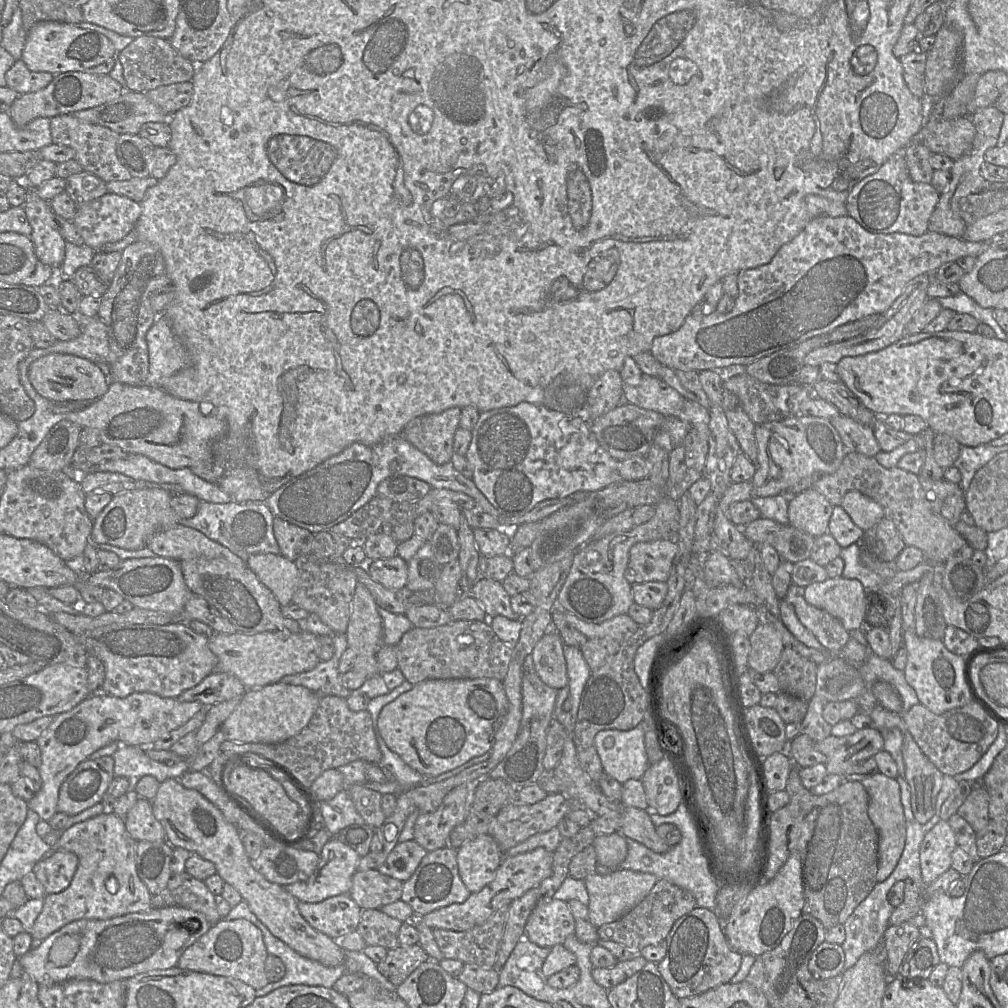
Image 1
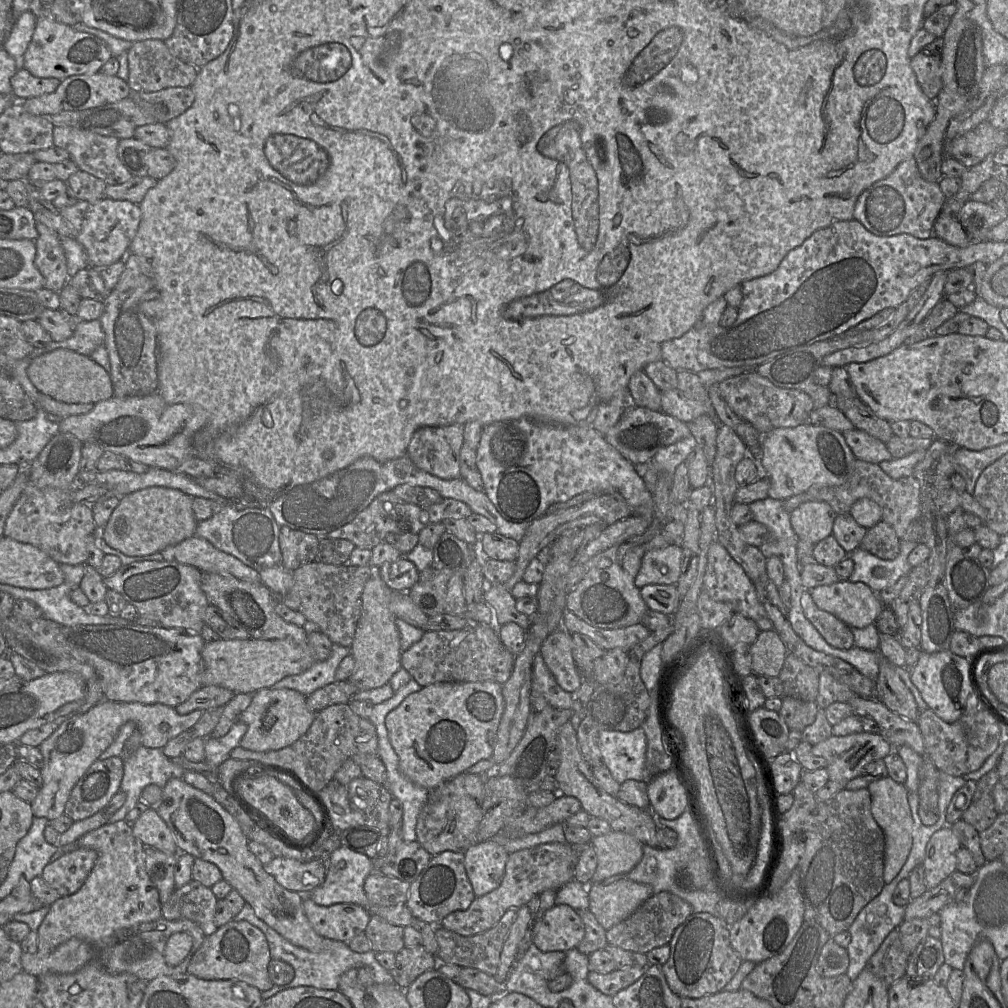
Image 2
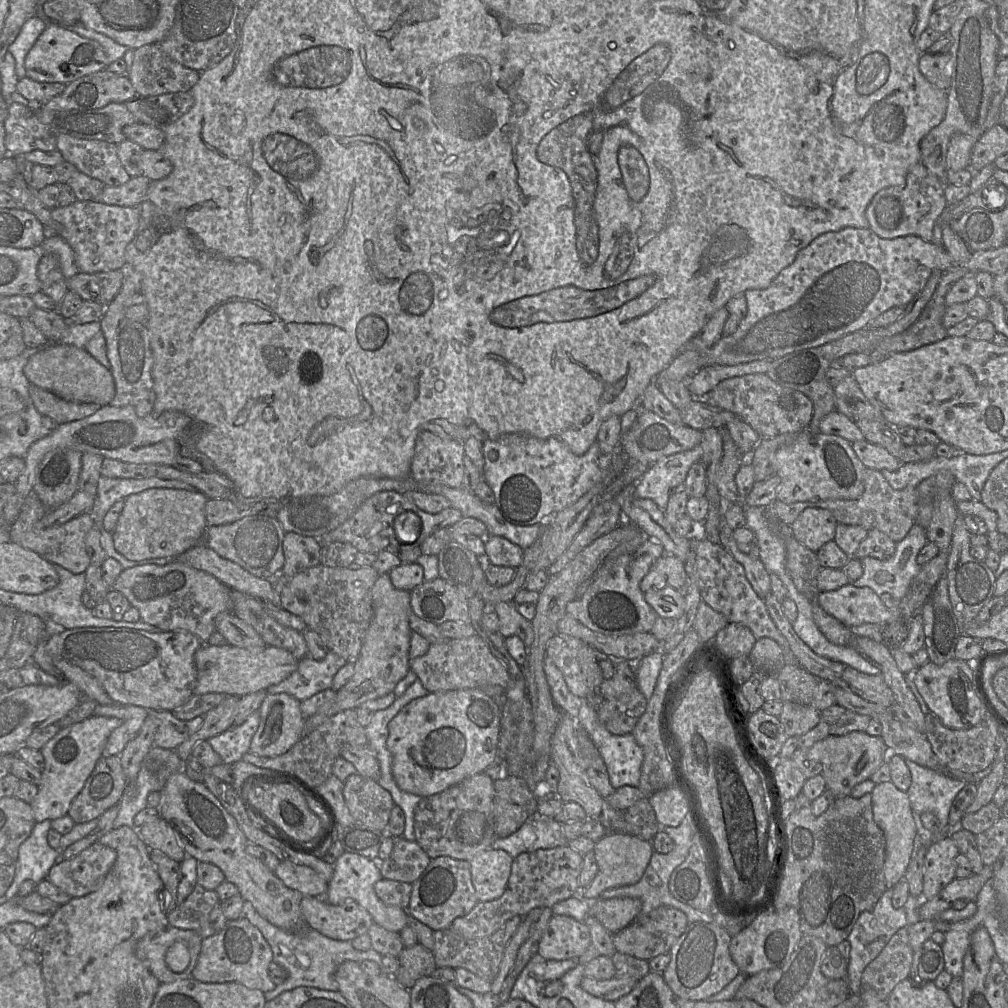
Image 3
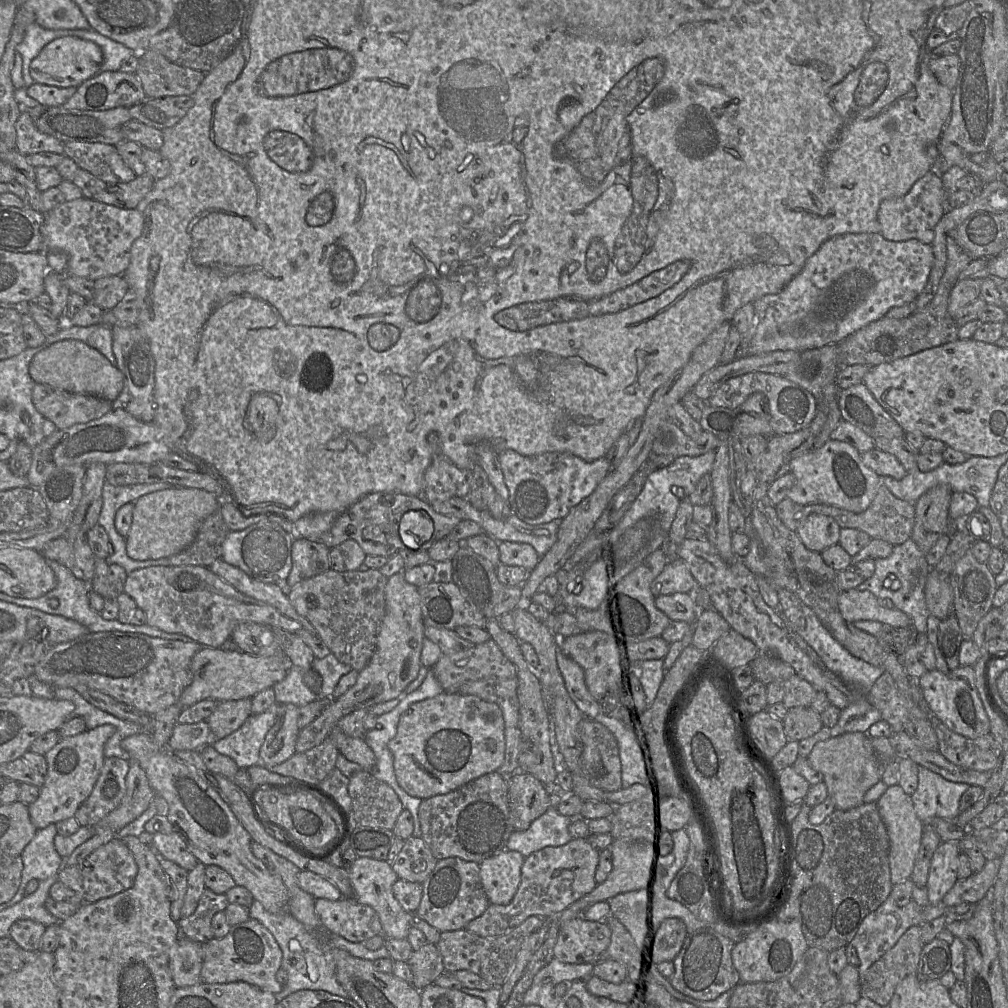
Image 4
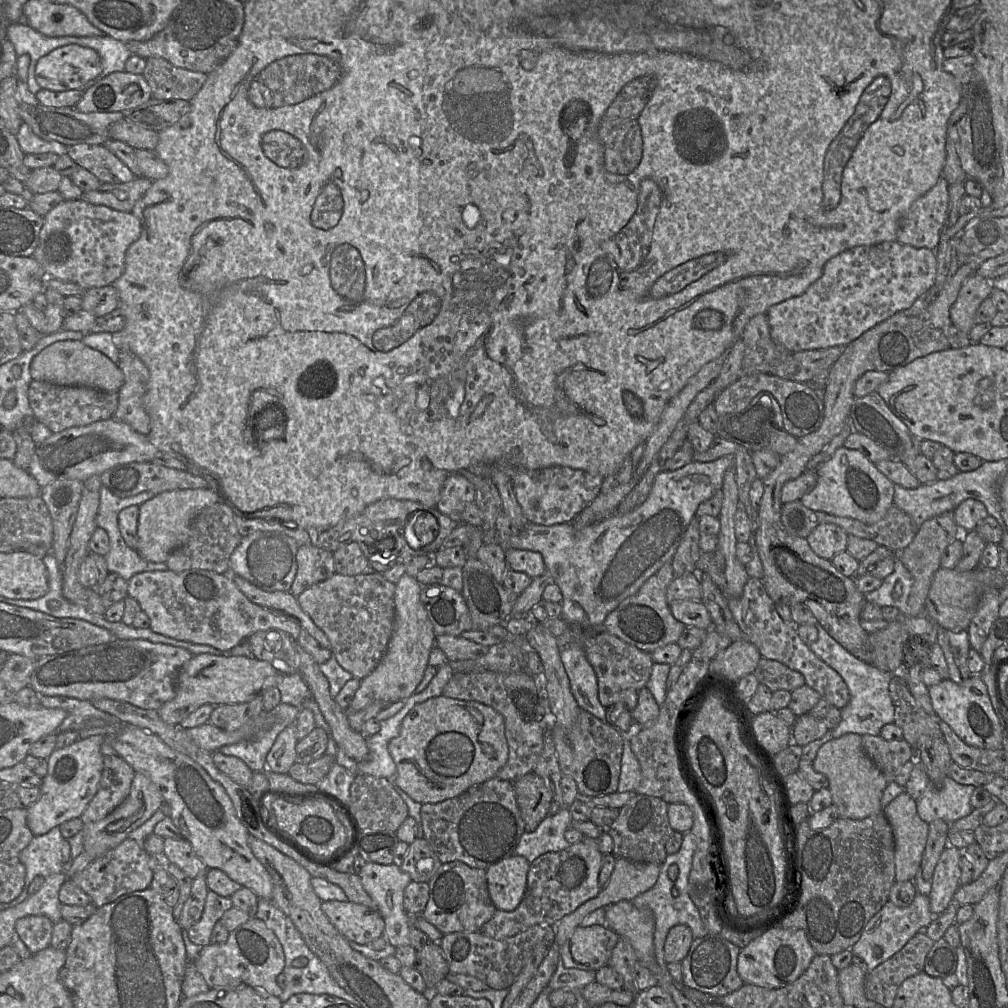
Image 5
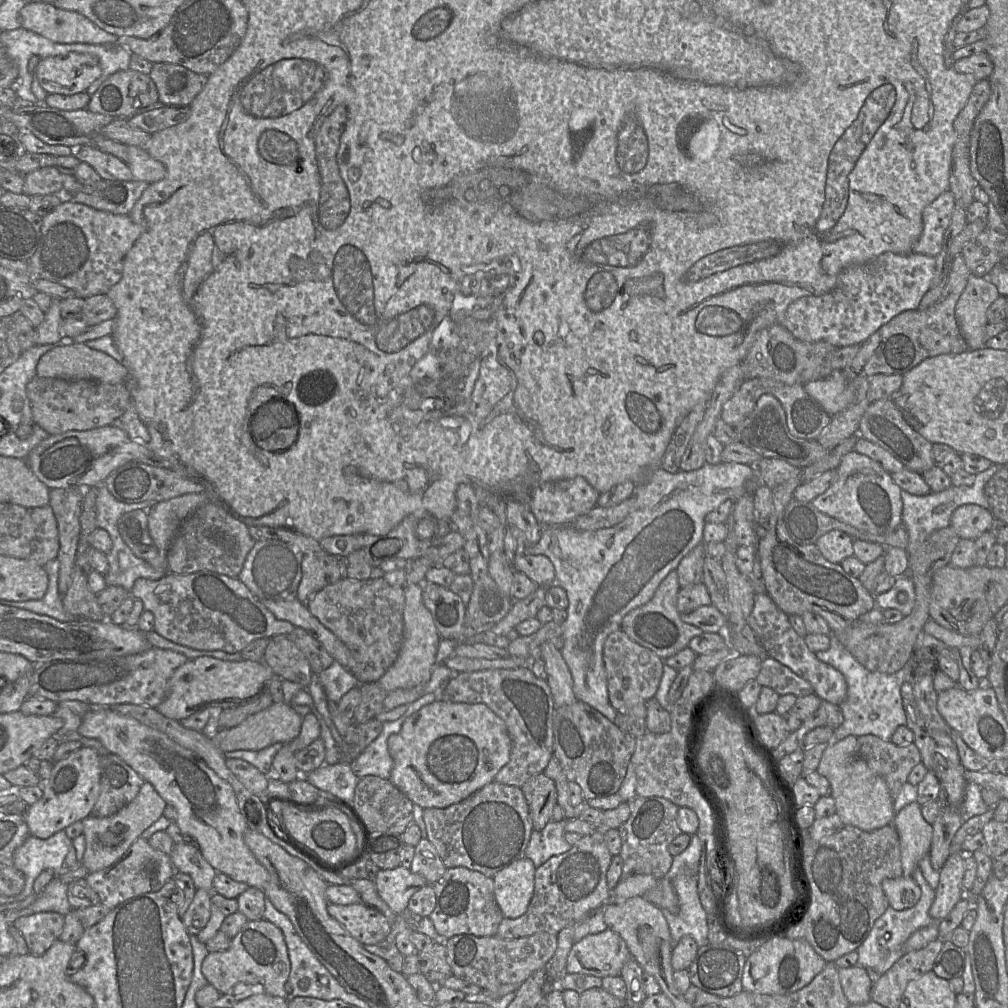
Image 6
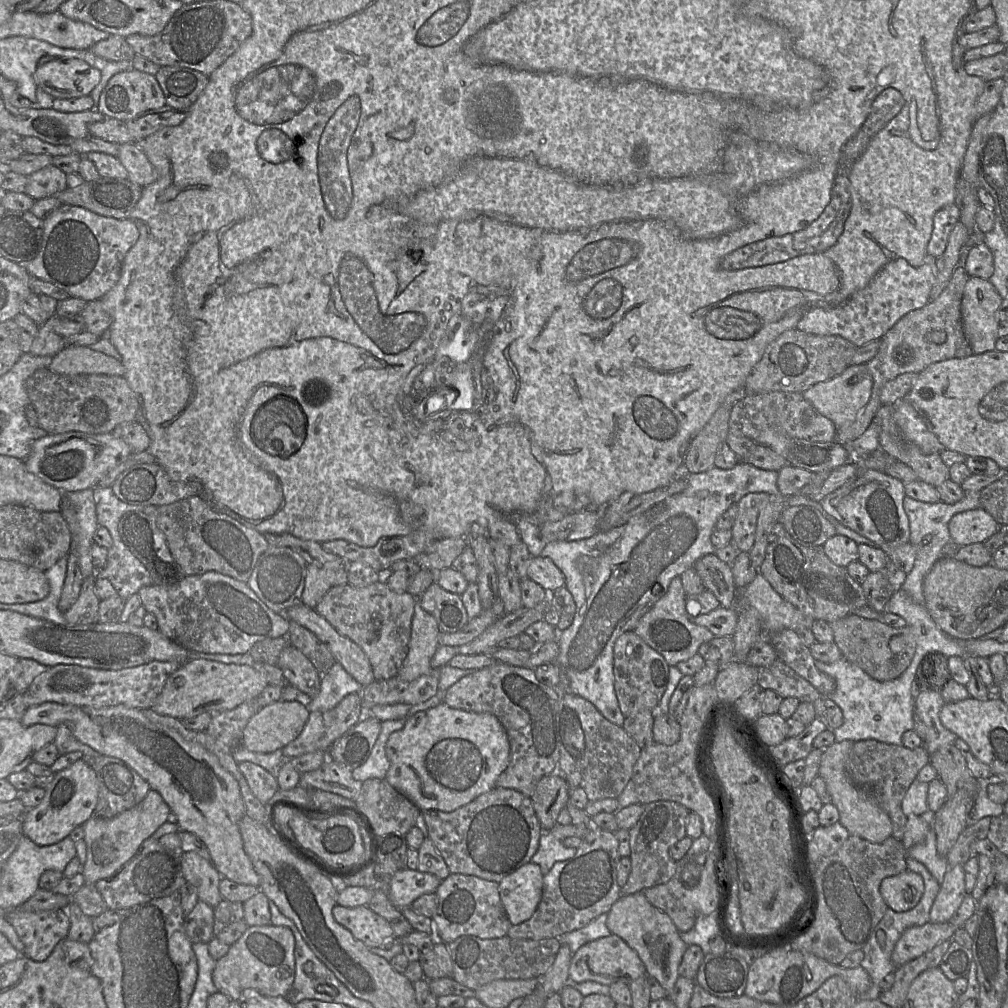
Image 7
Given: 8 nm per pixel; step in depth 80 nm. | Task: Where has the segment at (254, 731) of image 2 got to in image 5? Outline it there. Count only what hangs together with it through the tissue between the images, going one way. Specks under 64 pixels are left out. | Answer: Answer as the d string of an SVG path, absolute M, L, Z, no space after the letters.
M295 724L286 726L276 737L266 757L266 768L270 771L288 774L296 762L297 730Z

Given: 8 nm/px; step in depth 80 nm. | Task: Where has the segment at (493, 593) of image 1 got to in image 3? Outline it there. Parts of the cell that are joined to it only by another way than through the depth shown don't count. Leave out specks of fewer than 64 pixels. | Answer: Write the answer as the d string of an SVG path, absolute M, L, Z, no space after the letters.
M507 601L498 602L490 608L498 615L498 632L505 638L512 635L520 637L528 649L534 640L532 623L519 613L517 606L515 601Z

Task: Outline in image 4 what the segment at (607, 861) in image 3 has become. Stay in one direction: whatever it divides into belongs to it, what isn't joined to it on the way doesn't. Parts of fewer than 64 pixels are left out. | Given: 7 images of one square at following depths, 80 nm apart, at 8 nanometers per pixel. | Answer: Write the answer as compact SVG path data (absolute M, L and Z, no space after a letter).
M614 839L608 847L608 850L611 852L612 869L606 880L596 885L590 893L586 894L571 904L567 909L562 911L557 916L559 924L562 924L567 920L580 917L580 915L589 906L597 902L608 901L618 894L637 891L647 885L659 854L657 846L648 842L638 842L628 839Z

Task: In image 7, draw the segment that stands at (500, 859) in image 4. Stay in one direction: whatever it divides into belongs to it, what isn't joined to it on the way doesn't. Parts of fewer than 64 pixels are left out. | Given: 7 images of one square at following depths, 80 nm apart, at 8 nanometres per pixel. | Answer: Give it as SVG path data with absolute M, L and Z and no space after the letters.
M531 861L498 883L501 902L512 925L528 920L537 909L543 876L540 866Z

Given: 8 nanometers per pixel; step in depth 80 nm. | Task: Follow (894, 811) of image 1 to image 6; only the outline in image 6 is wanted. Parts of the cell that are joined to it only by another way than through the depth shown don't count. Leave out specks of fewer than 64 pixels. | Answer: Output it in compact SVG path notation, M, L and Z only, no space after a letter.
M912 802L895 813L893 822L899 836L902 875L911 876L925 854L929 854L932 825L921 813L921 805Z

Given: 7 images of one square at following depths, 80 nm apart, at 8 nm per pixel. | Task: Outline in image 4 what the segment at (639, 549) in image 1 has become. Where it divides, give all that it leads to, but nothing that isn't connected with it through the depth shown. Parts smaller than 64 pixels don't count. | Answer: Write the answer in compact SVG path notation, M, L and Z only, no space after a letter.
M679 558L669 561L662 572L651 583L653 595L669 595L674 593L690 594L697 582L687 564Z

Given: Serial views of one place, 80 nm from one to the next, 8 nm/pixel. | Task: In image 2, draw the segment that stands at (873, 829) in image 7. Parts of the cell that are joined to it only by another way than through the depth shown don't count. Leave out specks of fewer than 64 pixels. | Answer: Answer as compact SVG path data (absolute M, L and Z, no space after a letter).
M862 731L846 736L832 735L828 739L812 746L815 756L827 761L827 772L829 780L846 785L851 779L864 775L865 767L876 760L883 760L894 747L884 740L879 733Z

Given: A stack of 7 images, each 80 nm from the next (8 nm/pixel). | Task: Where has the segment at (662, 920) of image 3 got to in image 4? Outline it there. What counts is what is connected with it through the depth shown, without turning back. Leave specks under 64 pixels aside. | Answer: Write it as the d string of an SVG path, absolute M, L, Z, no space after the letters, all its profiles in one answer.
M679 918L664 920L654 939L654 956L657 959L674 959L688 934L685 923Z

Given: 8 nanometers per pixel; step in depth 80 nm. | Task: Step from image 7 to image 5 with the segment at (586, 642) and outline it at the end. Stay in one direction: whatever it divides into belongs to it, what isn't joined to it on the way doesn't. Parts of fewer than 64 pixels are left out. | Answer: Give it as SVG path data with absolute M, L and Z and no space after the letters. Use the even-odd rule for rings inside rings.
M733 456L713 461L691 461L687 465L669 471L658 472L646 499L635 509L623 515L610 515L600 522L577 526L573 522L550 526L527 523L519 534L509 540L509 547L541 553L547 571L560 587L562 618L568 624L579 624L594 633L604 623L609 613L626 598L635 595L641 586L666 563L670 563L692 520L698 506L721 490L724 473L734 469ZM573 642L563 647L560 657L570 681L572 694L580 709L603 721L606 720L607 708L599 701L597 676L582 645Z

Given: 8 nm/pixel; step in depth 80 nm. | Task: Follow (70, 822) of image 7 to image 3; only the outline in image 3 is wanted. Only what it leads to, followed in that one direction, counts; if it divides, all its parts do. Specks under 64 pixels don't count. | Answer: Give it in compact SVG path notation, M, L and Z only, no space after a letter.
M92 715L91 717L64 727L40 750L44 757L41 783L38 794L30 803L35 822L55 820L68 815L73 799L81 792L86 780L102 758L102 751L111 733L123 721L116 717Z

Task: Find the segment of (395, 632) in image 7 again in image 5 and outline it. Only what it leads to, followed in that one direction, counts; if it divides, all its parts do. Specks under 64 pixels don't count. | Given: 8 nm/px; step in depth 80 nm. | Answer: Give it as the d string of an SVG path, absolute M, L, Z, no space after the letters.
M376 571L355 576L339 573L309 587L296 599L327 636L337 662L359 680L368 676L383 658L395 618L395 584Z

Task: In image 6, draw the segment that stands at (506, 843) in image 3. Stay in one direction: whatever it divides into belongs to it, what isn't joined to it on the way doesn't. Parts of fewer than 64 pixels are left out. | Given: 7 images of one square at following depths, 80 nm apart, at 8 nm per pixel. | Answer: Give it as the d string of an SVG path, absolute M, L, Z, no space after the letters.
M568 819L553 821L540 831L534 830L531 834L525 856L529 858L536 867L545 863L550 857L562 854L570 850L570 845L564 838L564 826Z

